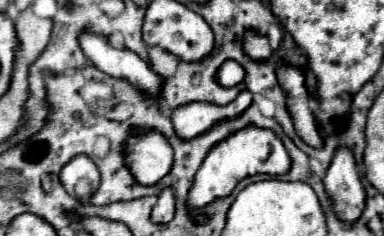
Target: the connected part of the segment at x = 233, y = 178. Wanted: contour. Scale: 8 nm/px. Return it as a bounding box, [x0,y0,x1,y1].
[187,125,291,209]

